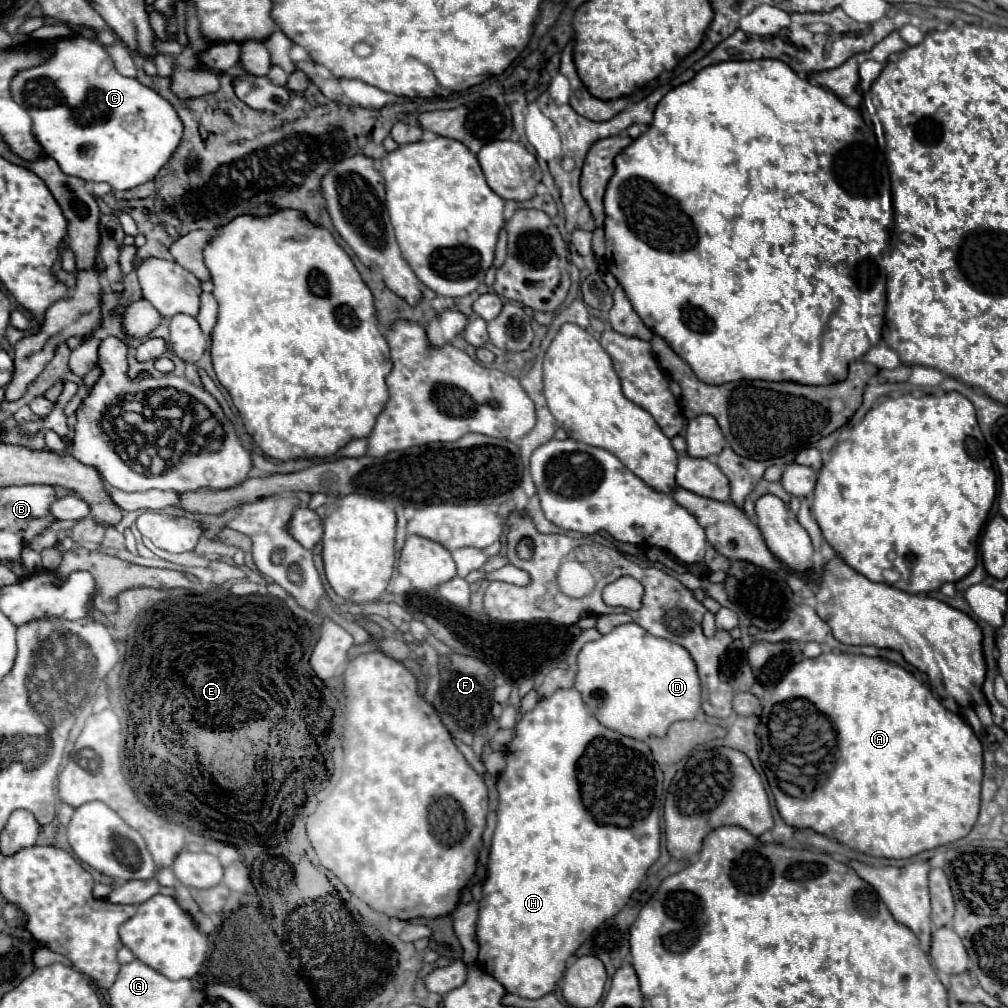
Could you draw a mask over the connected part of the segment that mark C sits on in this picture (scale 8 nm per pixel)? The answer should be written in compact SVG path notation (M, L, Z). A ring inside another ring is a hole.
M82 36L58 40L54 58L46 60L42 66L24 70L14 76L10 90L18 104L24 104L24 86L26 112L34 122L32 130L36 140L66 174L84 178L86 182L106 182L114 190L132 190L140 184L146 184L168 164L170 156L182 140L184 124L174 106L156 90L140 84L136 78L118 74L112 58L96 40Z

